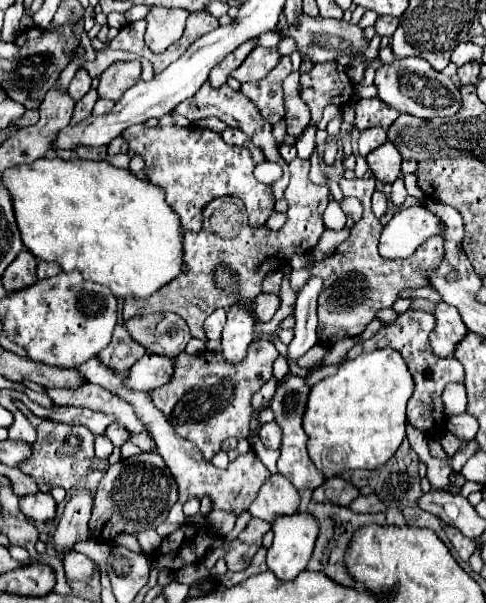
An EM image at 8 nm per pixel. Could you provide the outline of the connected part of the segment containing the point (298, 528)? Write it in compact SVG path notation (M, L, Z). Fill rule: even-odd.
M297 512L293 516L277 516L271 530L275 540L267 552L267 566L281 580L293 580L307 568L313 544L317 540L317 520L309 512Z

